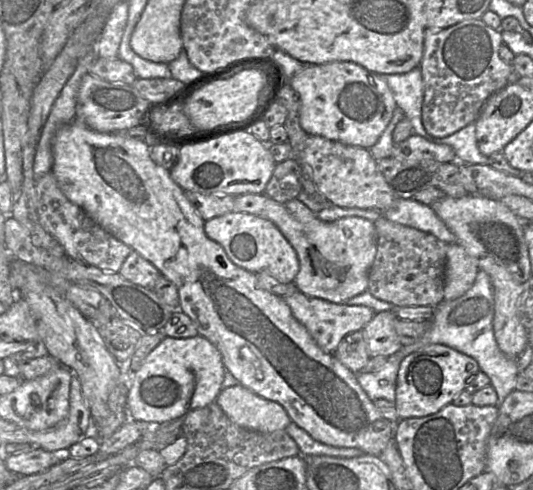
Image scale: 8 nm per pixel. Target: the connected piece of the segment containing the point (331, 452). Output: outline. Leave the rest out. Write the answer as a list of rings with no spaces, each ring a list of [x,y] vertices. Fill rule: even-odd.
[[[291,422],[287,426],[286,431],[298,445],[300,455],[304,457],[328,456],[350,459],[362,456],[364,454],[364,452],[360,449],[333,447],[316,441],[294,422]]]

